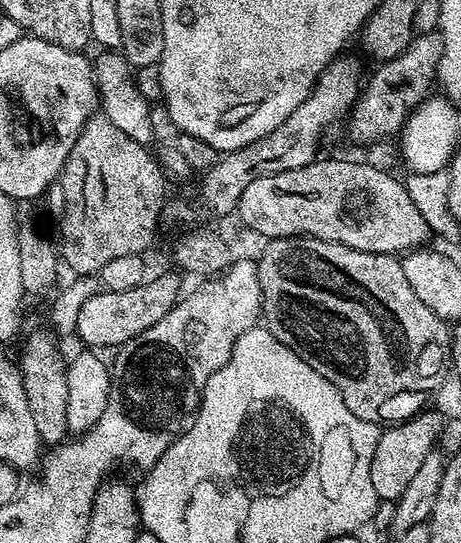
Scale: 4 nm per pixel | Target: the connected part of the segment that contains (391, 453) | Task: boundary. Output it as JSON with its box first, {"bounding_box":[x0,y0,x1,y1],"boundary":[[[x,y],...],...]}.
{"bounding_box":[370,408,444,503],"boundary":[[[425,408],[404,422],[389,425],[383,431],[374,448],[374,460],[370,460],[370,484],[374,484],[374,492],[381,503],[395,503],[406,492],[410,479],[418,472],[418,468],[430,456],[437,445],[436,437],[444,430],[444,418],[436,410]]]}

